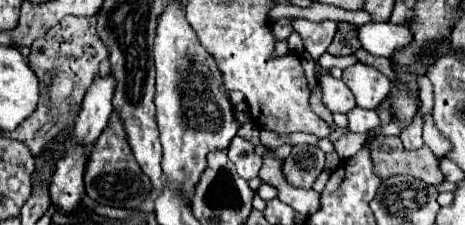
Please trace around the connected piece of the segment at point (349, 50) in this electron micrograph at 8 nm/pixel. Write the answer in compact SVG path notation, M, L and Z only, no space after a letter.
M340 24L342 28L338 28L338 34L334 36L334 42L330 44L330 48L328 48L328 54L332 54L332 56L350 56L350 54L354 54L354 52L358 52L360 50L360 42L358 42L358 38L354 36L354 28L352 28L352 24Z

